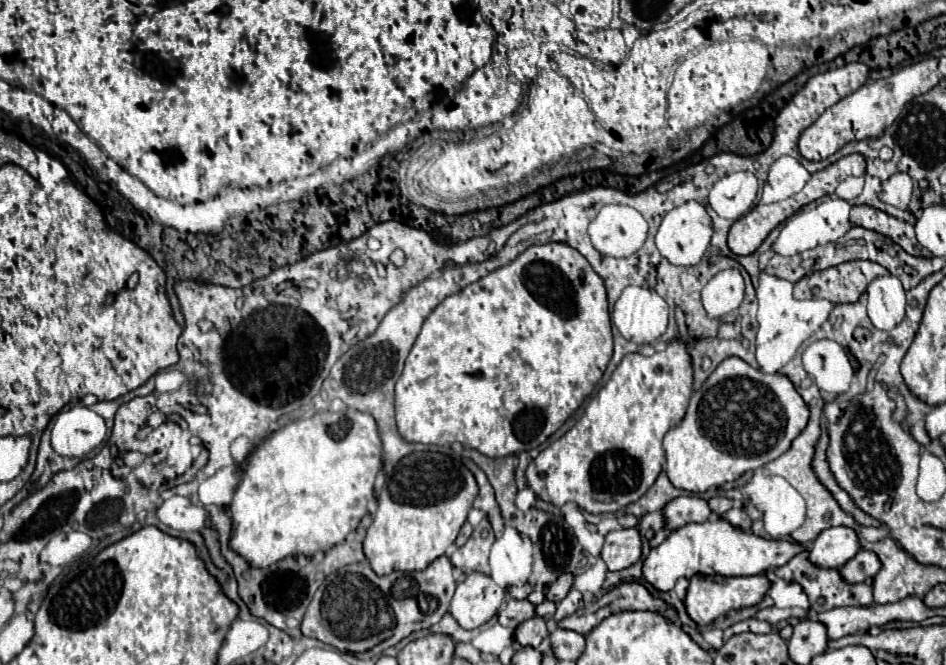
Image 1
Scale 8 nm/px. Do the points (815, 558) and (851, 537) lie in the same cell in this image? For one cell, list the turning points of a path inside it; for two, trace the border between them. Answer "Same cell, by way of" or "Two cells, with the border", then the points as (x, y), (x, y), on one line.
Same cell, by way of (826, 555)

